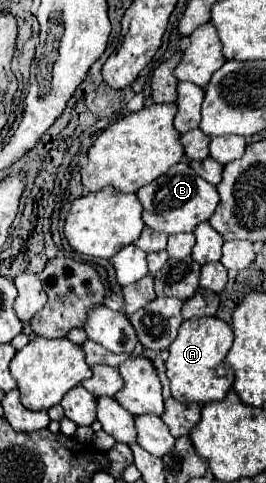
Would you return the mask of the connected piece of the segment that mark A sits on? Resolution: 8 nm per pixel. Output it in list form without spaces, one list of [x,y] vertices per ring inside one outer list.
[[[219,317],[187,319],[179,327],[179,335],[169,345],[169,359],[165,361],[167,377],[171,379],[171,393],[181,403],[211,403],[221,401],[233,387],[233,369],[223,365],[227,351],[233,343],[233,331],[229,323]]]

